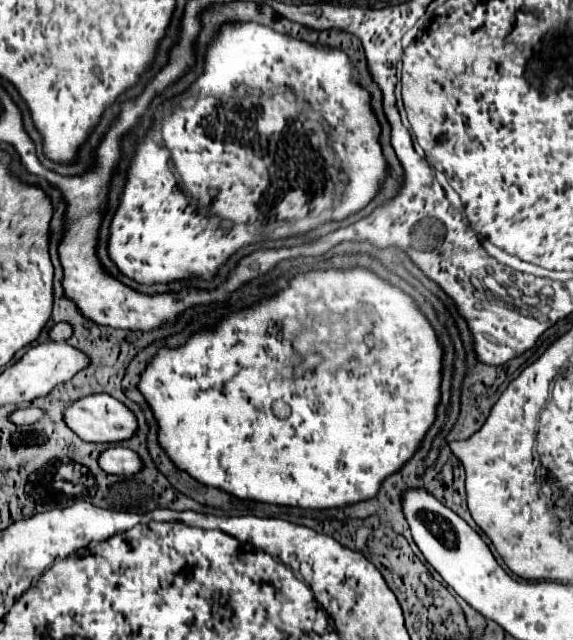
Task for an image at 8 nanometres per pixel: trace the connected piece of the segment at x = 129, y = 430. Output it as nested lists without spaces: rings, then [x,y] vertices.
[[[97,393],[79,399],[65,411],[65,421],[79,437],[83,437],[83,441],[93,441],[93,443],[121,443],[131,439],[139,429],[133,411],[107,393]]]

